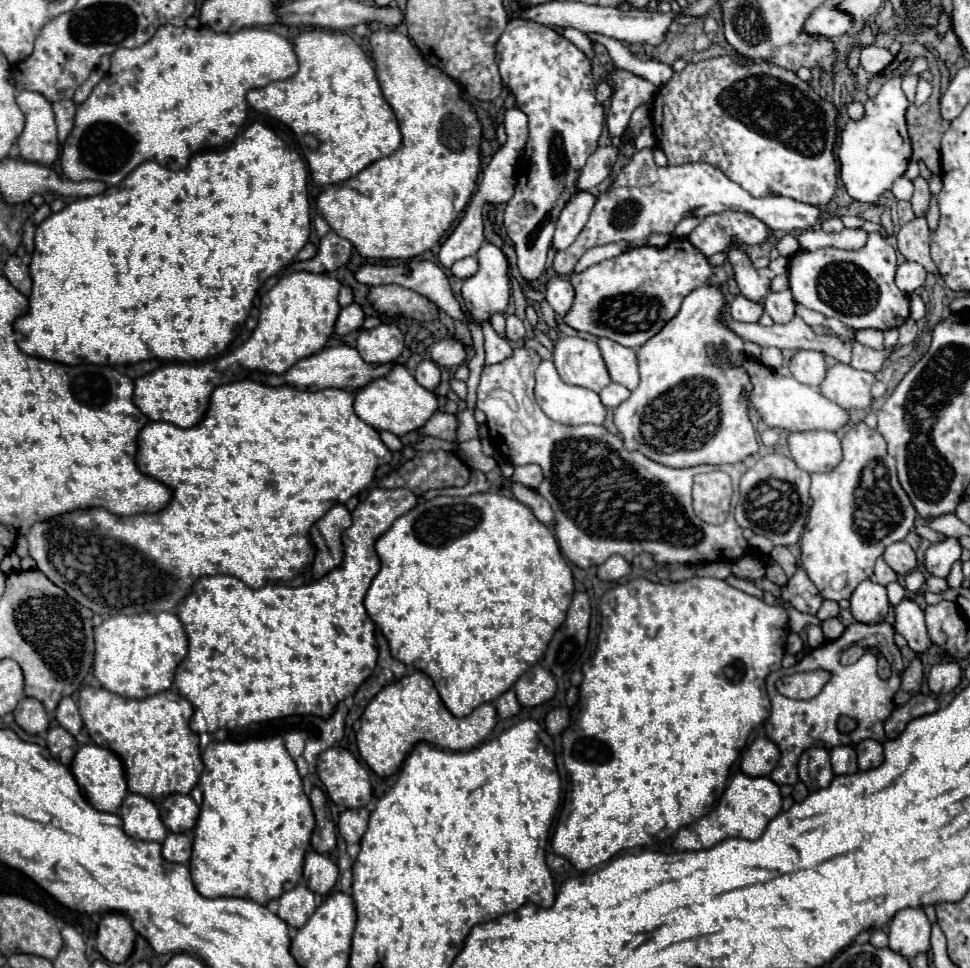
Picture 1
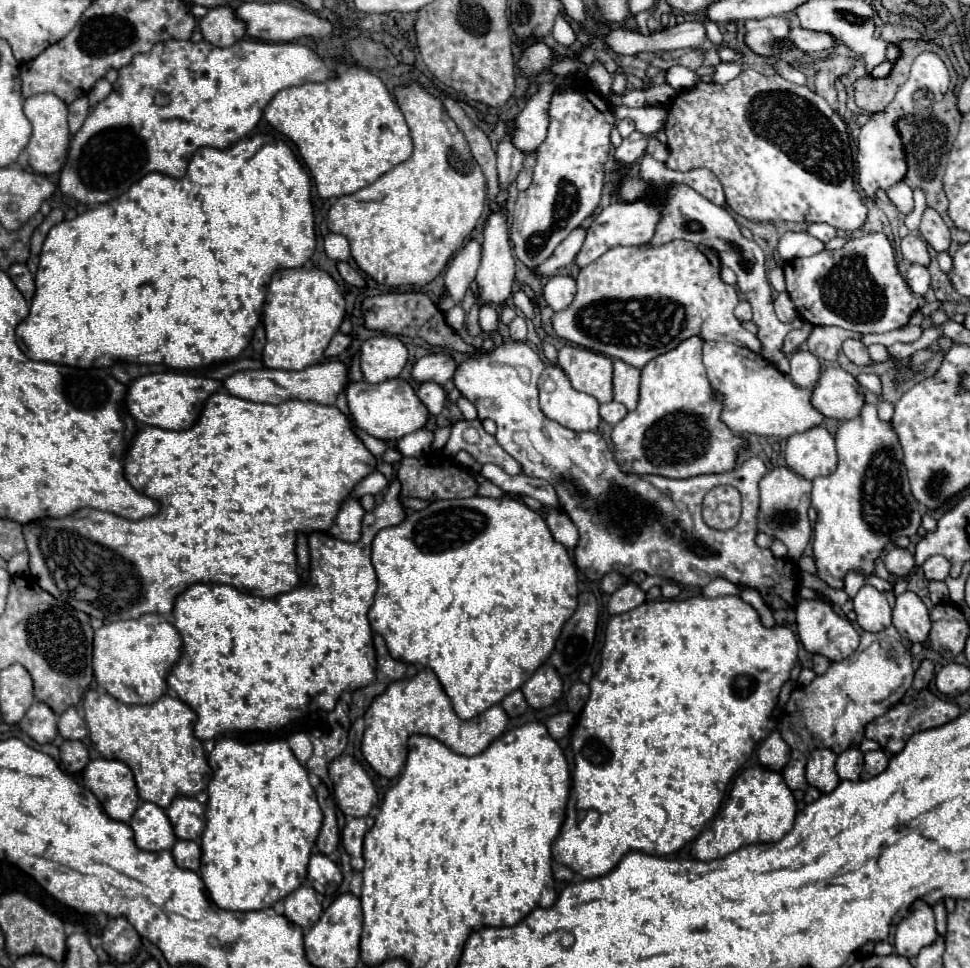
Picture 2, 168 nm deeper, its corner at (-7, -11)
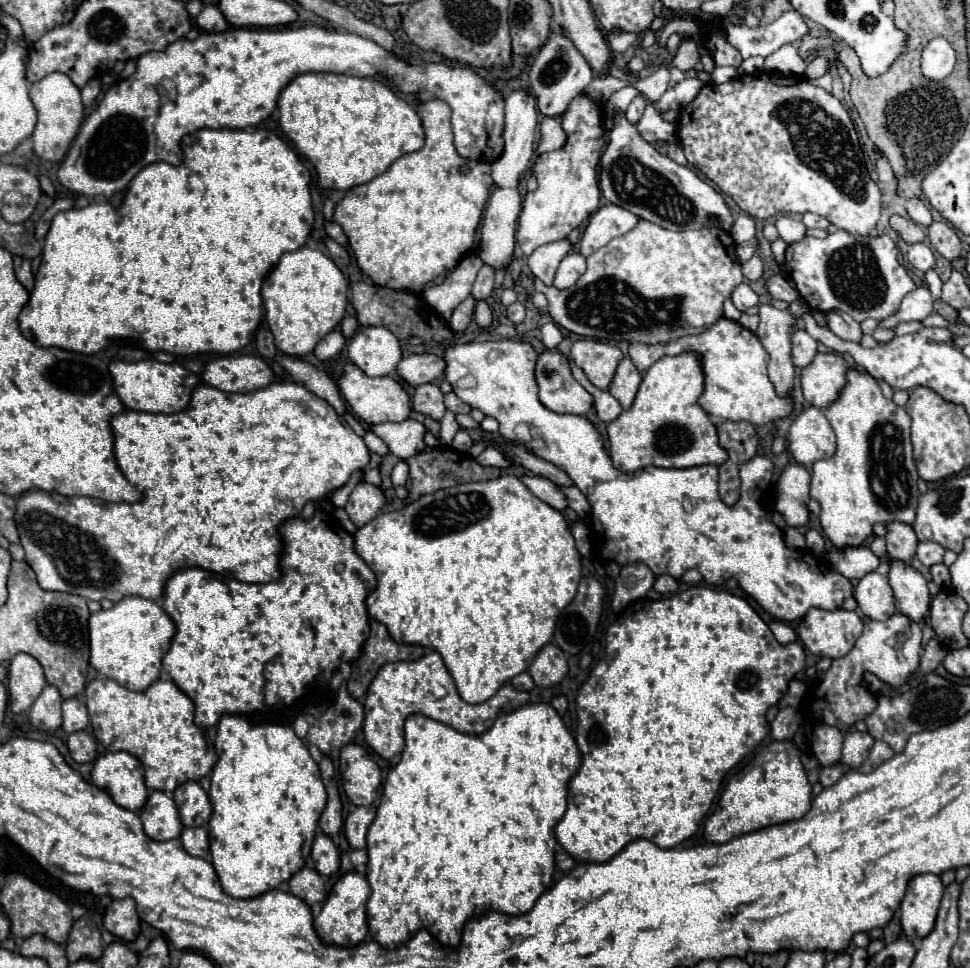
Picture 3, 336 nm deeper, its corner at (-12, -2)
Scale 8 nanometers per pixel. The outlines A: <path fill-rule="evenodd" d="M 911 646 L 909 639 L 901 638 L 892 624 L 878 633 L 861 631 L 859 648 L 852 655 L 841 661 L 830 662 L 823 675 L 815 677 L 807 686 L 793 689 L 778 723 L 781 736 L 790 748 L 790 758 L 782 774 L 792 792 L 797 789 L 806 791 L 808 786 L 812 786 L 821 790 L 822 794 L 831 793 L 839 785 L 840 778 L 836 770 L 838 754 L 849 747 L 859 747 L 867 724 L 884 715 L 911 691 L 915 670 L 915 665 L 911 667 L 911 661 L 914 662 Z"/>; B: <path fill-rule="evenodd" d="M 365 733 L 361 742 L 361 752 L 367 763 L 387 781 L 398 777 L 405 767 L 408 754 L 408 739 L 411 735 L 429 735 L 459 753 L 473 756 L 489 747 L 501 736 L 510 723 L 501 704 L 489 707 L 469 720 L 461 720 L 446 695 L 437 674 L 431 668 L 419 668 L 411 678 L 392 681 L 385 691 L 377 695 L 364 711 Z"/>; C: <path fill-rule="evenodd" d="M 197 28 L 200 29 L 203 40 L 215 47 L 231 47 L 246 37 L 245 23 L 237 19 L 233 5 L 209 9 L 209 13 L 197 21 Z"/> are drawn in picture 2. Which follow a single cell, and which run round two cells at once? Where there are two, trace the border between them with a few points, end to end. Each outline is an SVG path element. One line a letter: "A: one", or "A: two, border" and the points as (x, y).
A: two, border (837, 754), (829, 748), (818, 747), (808, 756), (805, 764), (805, 778), (808, 785)
B: one
C: one

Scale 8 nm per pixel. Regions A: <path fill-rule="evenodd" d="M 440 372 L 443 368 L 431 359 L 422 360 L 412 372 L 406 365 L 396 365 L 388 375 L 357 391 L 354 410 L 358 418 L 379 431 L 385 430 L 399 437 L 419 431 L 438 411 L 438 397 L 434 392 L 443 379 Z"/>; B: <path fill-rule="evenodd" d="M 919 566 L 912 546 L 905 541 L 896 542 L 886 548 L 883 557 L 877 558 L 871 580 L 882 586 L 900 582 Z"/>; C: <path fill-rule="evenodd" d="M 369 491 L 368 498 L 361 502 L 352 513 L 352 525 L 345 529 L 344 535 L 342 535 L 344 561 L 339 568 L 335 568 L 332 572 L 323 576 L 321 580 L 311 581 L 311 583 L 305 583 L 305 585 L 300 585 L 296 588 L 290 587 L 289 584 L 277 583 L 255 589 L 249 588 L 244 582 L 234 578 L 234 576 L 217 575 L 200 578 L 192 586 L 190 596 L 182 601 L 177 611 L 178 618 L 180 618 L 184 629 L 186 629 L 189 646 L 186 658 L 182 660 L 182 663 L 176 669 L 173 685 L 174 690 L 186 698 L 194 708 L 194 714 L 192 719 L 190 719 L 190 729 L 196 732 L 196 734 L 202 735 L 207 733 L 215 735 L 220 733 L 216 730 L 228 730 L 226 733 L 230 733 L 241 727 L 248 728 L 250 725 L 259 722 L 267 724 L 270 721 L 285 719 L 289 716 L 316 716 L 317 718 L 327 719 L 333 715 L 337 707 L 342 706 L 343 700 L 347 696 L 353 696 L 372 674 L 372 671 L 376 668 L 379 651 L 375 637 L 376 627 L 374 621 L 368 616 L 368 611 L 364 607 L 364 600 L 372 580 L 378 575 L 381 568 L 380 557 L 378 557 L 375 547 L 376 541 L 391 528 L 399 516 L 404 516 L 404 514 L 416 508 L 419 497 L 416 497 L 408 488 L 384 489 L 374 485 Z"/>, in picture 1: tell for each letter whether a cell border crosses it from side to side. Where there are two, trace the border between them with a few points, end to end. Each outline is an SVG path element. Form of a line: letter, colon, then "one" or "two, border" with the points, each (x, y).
A: two, border (412, 372), (413, 377), (419, 383), (433, 392)
B: two, border (883, 557), (885, 563), (901, 578)
C: one

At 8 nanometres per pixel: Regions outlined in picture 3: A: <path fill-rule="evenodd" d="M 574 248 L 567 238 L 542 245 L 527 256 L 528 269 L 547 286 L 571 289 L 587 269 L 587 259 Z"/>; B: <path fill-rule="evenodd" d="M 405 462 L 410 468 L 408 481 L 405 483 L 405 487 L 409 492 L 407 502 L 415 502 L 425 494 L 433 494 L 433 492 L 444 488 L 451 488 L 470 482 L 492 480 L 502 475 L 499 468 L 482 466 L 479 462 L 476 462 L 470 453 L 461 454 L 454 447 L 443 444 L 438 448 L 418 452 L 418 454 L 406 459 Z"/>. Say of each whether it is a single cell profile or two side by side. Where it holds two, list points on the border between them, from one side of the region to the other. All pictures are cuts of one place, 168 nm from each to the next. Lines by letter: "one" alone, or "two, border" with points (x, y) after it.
A: two, border (573, 250), (557, 265), (552, 284)
B: one

